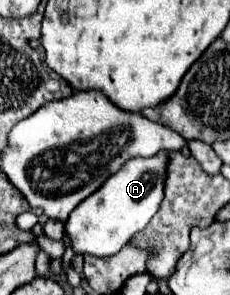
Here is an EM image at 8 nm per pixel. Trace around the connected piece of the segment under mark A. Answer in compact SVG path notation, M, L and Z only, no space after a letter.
M167 151L149 159L131 159L115 175L111 175L95 195L89 195L67 219L65 233L71 239L75 255L109 257L115 255L129 239L141 231L157 213L163 199L163 183L167 173Z

